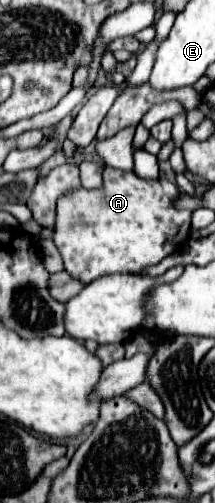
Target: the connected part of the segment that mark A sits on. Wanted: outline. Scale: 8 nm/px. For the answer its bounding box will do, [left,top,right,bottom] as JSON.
[54,166,192,284]

